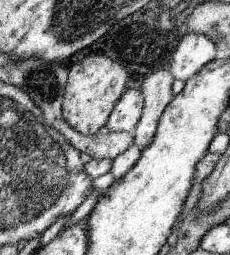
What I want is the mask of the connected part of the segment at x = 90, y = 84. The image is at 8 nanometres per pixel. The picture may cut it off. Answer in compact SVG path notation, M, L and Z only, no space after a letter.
M90 54L82 61L68 67L68 80L62 101L65 121L86 136L95 136L107 125L113 108L120 101L127 87L127 71L105 55Z

